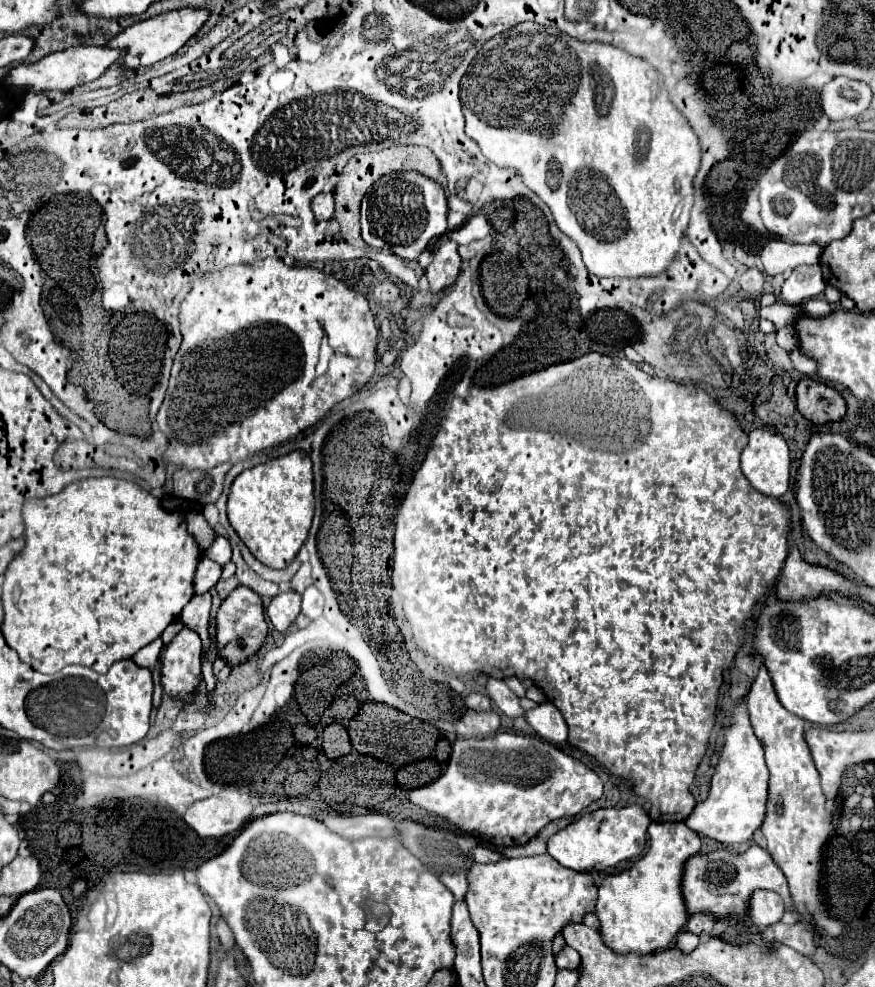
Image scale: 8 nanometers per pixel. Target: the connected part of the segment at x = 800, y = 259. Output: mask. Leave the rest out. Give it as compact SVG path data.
M769 240L759 252L763 272L769 276L787 274L801 264L817 264L821 256L821 246L817 244L789 244L783 240Z

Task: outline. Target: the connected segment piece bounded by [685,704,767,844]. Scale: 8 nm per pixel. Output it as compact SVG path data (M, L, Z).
M737 704L731 712L731 720L733 724L725 734L723 752L715 766L709 796L705 802L697 804L685 820L693 832L709 836L721 844L749 842L753 832L763 824L767 802L767 766L763 760L763 746L749 724L747 706Z

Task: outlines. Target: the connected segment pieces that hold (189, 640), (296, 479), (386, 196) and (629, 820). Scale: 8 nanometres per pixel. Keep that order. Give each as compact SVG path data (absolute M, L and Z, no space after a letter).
M183 628L171 644L161 652L161 684L171 696L179 696L183 702L191 700L193 688L199 684L201 674L201 638L197 632Z
M295 450L243 470L231 484L227 518L259 562L271 568L285 568L303 546L313 520L311 458L303 450Z
M387 174L365 194L361 202L361 236L369 246L375 242L389 242L389 248L403 260L415 262L427 248L431 238L447 230L447 200L443 188L417 174Z
M637 804L625 808L601 808L591 814L585 814L581 820L569 824L567 828L551 836L547 842L547 852L559 864L577 872L589 872L599 868L605 870L621 860L635 858L645 850L649 824L651 820L647 812Z

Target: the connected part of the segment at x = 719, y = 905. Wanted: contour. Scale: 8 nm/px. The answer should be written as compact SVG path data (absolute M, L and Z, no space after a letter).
M753 844L745 854L733 854L729 850L715 850L711 854L697 854L685 864L683 876L683 896L687 902L687 910L695 912L711 912L719 920L727 916L743 916L747 912L747 900L753 890L769 888L777 892L785 904L791 904L789 886L785 874L773 862L769 852L757 844Z

